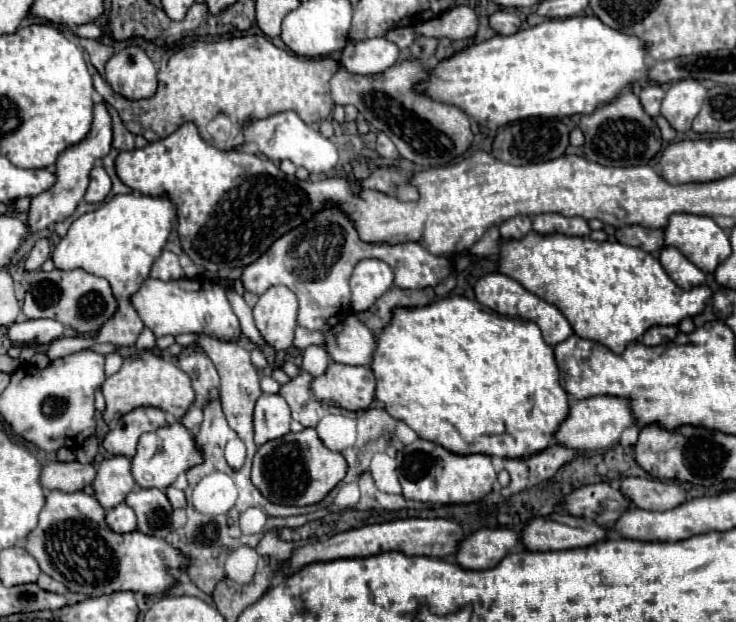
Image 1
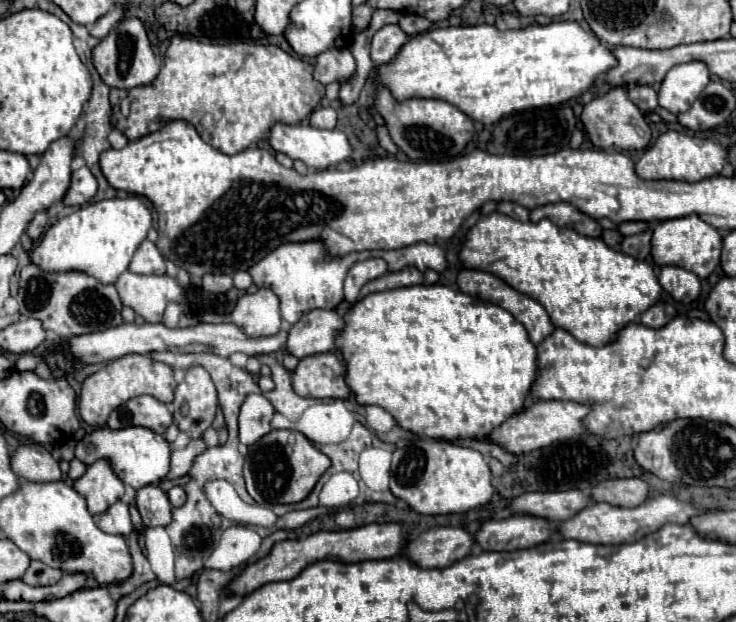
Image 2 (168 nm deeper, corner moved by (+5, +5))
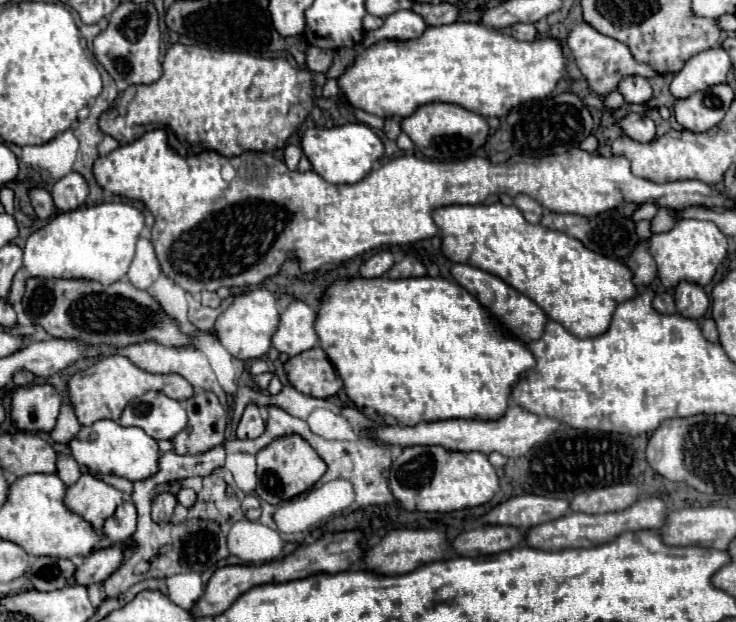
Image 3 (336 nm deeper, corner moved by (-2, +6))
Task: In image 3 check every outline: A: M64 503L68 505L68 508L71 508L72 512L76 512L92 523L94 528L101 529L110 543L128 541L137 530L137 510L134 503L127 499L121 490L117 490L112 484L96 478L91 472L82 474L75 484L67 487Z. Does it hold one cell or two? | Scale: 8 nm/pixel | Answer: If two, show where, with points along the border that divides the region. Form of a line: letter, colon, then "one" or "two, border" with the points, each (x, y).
A: two, border (127, 499), (103, 522), (102, 528)

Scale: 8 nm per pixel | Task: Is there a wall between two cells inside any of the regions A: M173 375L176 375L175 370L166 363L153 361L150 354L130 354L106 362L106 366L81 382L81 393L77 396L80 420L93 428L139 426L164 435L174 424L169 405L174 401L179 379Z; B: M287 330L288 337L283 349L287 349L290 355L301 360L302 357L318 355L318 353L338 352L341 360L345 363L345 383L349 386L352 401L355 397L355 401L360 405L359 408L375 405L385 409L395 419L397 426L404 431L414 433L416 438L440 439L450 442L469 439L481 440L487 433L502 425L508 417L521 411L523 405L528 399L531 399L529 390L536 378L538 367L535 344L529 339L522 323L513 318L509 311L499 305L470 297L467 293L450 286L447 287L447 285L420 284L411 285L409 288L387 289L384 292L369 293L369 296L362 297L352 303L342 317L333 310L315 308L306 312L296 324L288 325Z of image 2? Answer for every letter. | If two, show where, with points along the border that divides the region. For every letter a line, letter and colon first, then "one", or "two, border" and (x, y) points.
A: two, border (168, 405), (151, 394), (138, 394), (120, 404), (109, 415), (106, 425)
B: two, border (342, 317), (343, 326), (335, 336), (336, 350)

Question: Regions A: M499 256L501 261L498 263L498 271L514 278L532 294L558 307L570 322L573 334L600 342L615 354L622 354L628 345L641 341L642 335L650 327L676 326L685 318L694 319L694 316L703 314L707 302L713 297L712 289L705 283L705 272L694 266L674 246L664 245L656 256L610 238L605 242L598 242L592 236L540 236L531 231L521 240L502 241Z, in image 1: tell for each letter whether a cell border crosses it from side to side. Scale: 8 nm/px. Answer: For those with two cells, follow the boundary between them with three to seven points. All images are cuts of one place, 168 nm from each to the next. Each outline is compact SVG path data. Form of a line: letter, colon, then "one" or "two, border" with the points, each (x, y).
A: two, border (657, 255), (663, 270), (682, 288), (687, 289), (704, 283)

